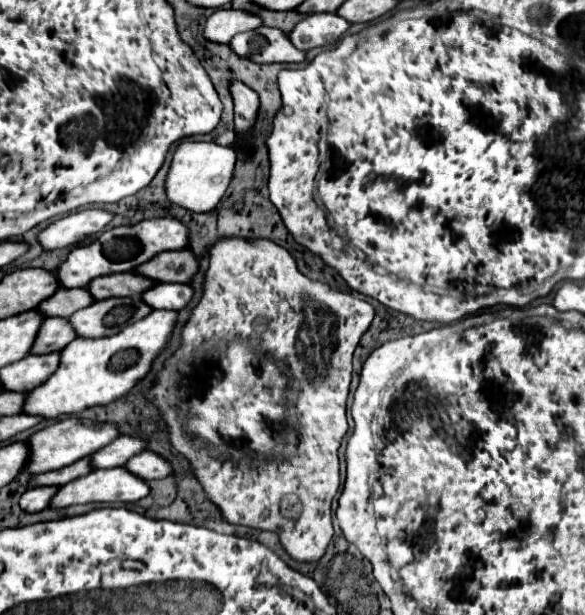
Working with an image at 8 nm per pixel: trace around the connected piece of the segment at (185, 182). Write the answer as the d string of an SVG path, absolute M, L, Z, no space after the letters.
M181 142L173 154L167 174L167 196L173 204L179 204L191 212L211 212L227 194L237 162L237 150L233 146L221 146L215 142Z

